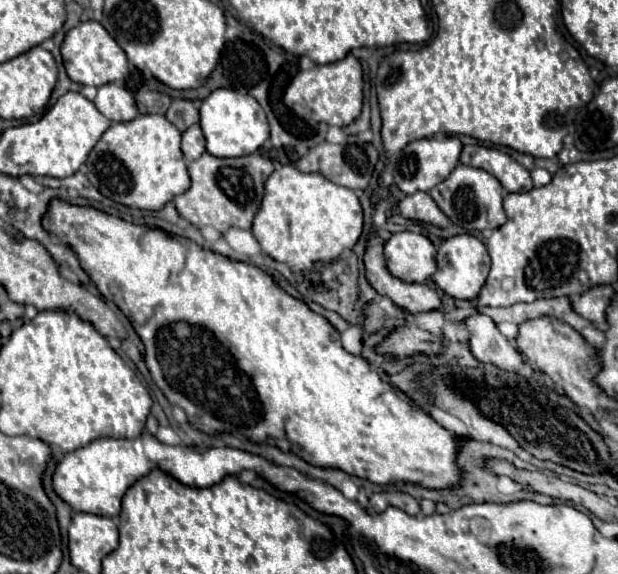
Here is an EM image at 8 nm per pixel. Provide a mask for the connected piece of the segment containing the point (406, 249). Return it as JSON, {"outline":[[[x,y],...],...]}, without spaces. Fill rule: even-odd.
{"outline":[[[393,234],[383,250],[387,270],[403,282],[425,284],[435,272],[435,246],[421,234]]]}

